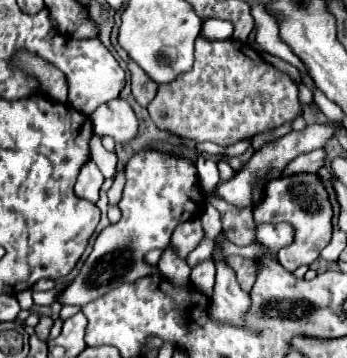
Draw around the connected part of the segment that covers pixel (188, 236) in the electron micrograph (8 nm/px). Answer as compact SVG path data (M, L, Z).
M192 218L192 220L180 224L174 230L174 234L172 234L172 246L178 250L178 254L182 258L186 258L188 252L192 252L198 246L202 236L204 236L204 230L202 230L202 224L200 224L200 218Z

